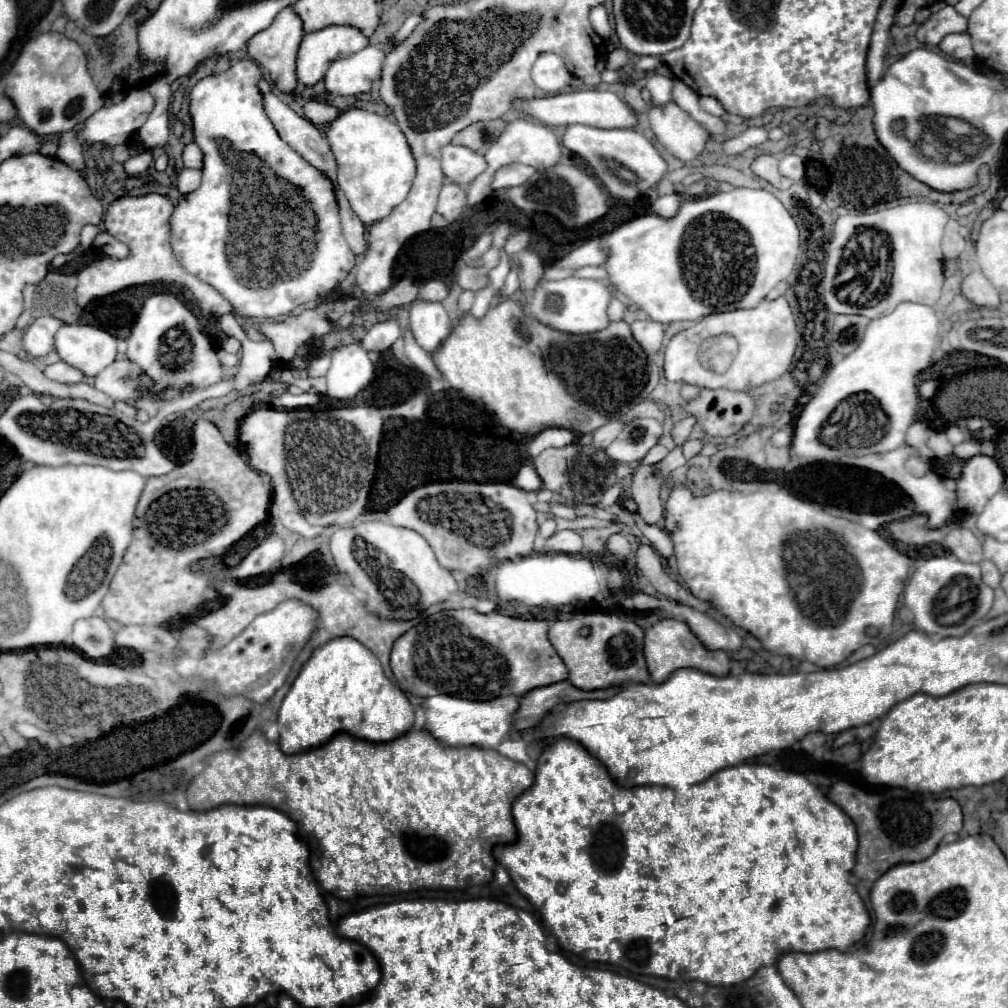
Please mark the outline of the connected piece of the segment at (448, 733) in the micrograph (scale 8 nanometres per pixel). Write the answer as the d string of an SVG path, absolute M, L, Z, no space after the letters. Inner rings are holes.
M434 695L428 697L422 705L426 713L426 729L446 745L478 745L486 749L496 749L512 729L520 699L520 695L508 695L492 701L468 701L452 695Z

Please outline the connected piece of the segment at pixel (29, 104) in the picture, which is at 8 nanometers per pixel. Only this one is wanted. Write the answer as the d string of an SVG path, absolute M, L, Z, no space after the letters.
M48 31L48 33L42 33L38 37L32 37L30 41L26 41L18 59L14 61L14 65L10 67L10 71L4 79L4 93L14 103L16 113L24 121L24 125L44 137L74 129L80 119L86 119L88 115L92 115L94 111L98 111L104 105L104 95L96 89L96 83L92 81L92 75L88 73L86 53L82 51L82 47L76 41L72 41L66 35L56 33L56 31Z

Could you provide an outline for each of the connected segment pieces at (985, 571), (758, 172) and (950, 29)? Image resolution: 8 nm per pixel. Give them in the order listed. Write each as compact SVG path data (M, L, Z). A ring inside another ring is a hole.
M982 561L980 565L982 565L982 581L984 581L988 587L996 589L996 587L1000 585L998 569L996 569L996 567L994 567L994 563L990 563L990 561Z
M764 153L760 157L756 157L750 165L752 173L764 181L768 181L770 185L774 185L776 189L788 189L792 185L790 179L782 177L780 171L778 171L778 157L776 155L770 155L770 153Z
M946 5L942 11L930 15L916 31L916 39L922 45L934 47L938 45L948 33L958 33L958 31L966 31L966 23L968 19L958 15L954 7Z

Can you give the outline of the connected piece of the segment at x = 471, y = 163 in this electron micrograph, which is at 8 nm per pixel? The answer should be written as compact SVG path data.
M444 145L442 147L442 171L444 175L458 185L470 183L486 169L486 159L482 155L470 151L460 145Z

